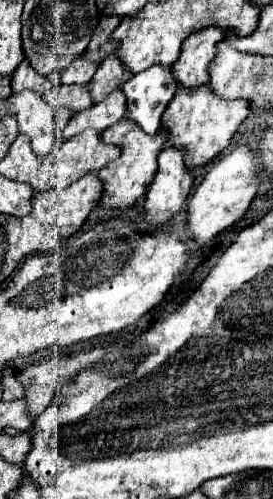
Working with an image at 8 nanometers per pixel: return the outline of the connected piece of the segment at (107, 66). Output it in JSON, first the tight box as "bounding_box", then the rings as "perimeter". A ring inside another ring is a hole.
{"bounding_box":[87,55,131,103],"perimeter":[[[109,55],[97,69],[95,77],[91,79],[91,83],[87,85],[93,103],[103,101],[109,93],[113,93],[115,89],[119,89],[123,85],[123,81],[127,81],[131,77],[131,73],[127,73],[127,69],[121,65],[121,61],[113,55]]]}

